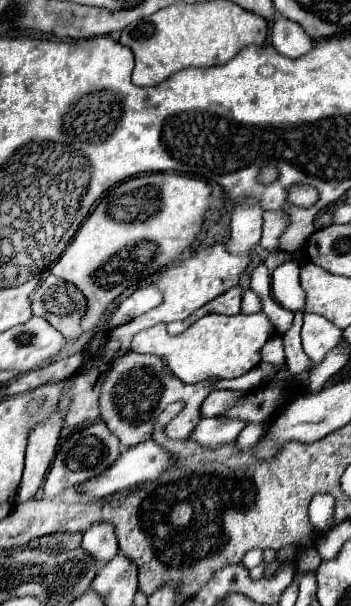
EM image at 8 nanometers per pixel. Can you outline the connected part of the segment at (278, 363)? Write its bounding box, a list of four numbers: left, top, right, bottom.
[262,335,286,371]

